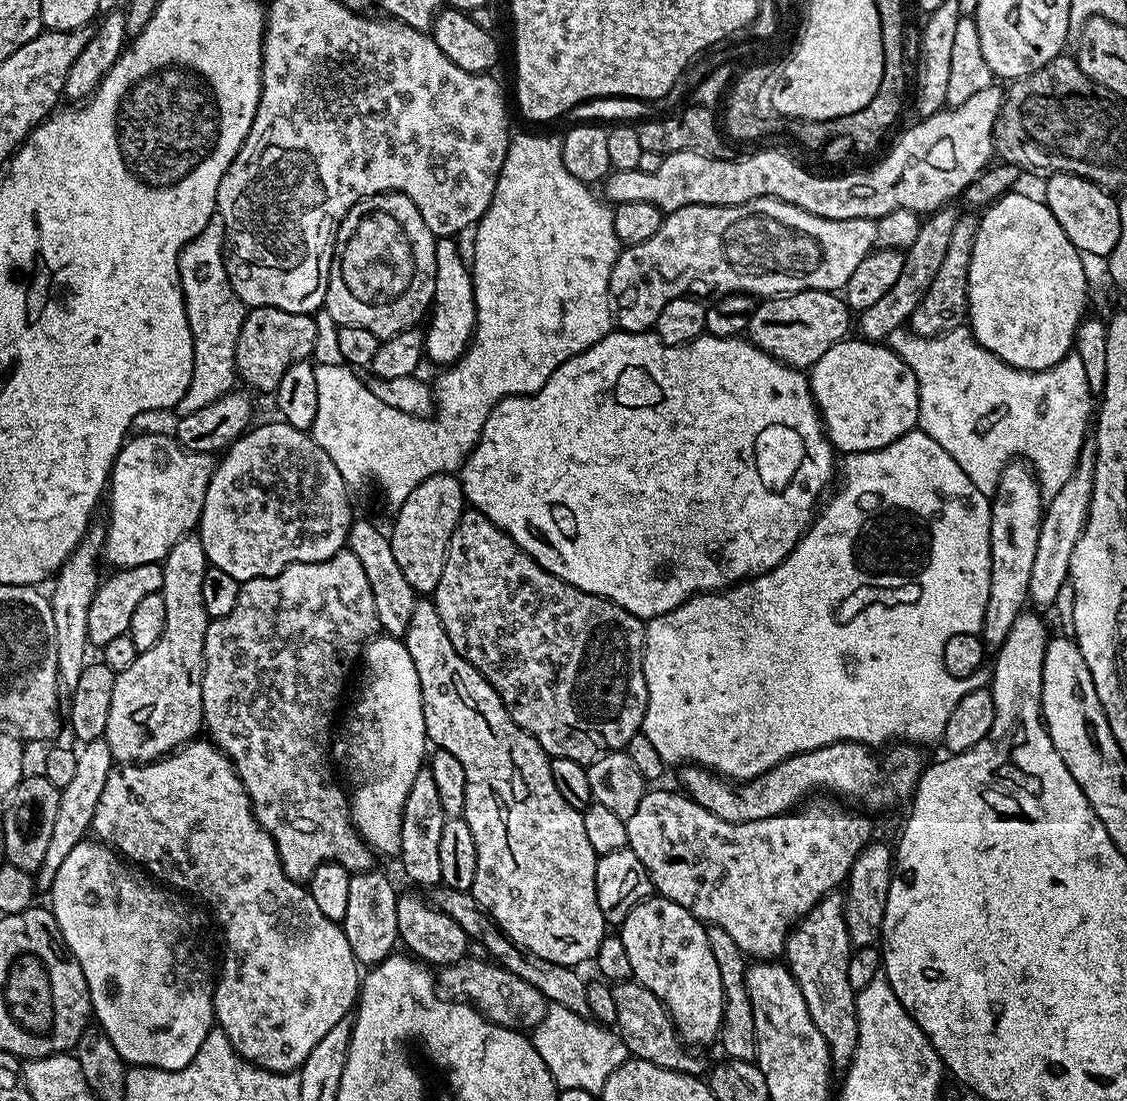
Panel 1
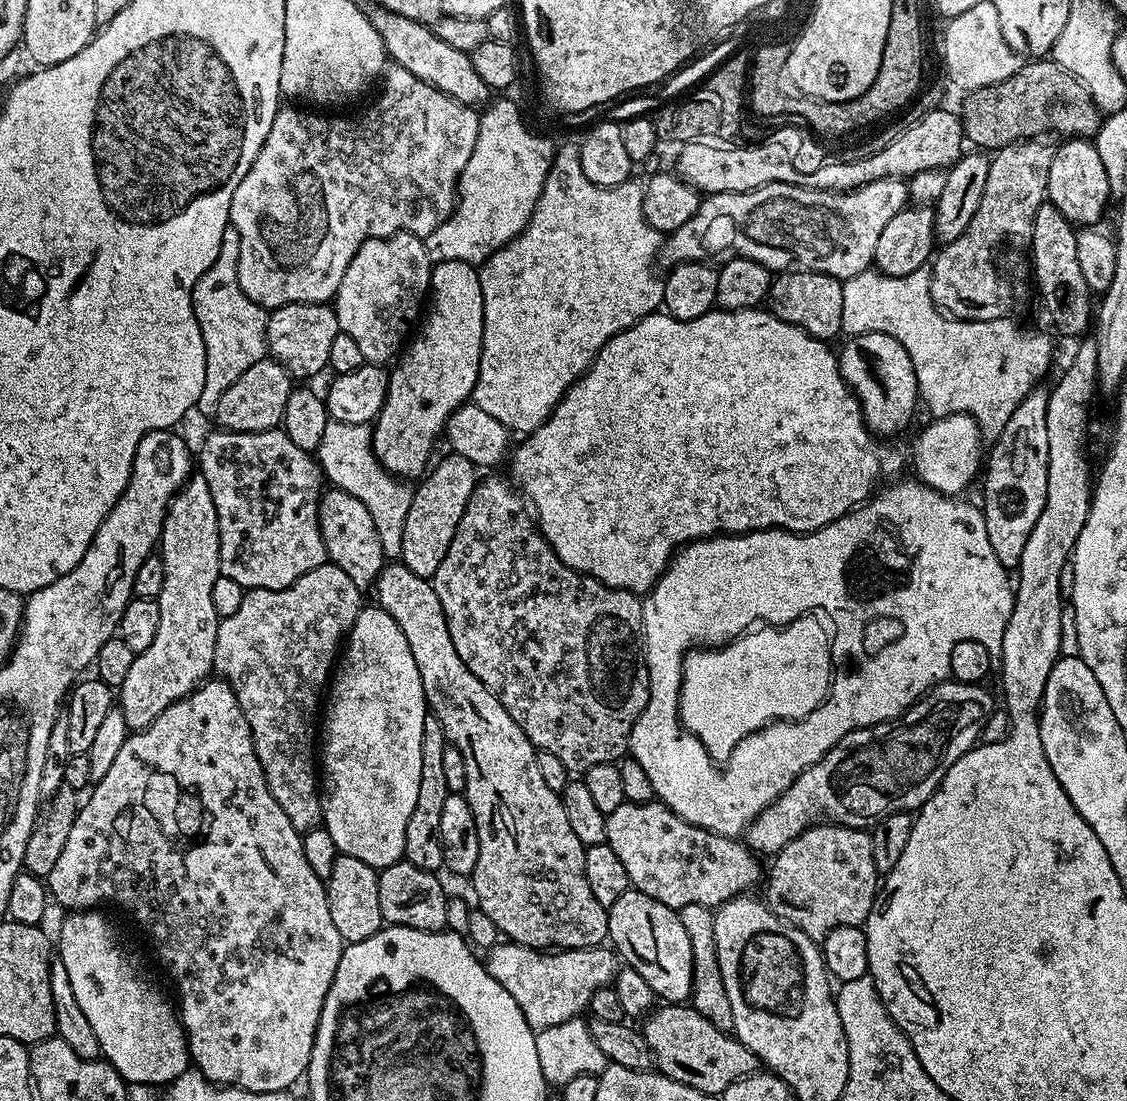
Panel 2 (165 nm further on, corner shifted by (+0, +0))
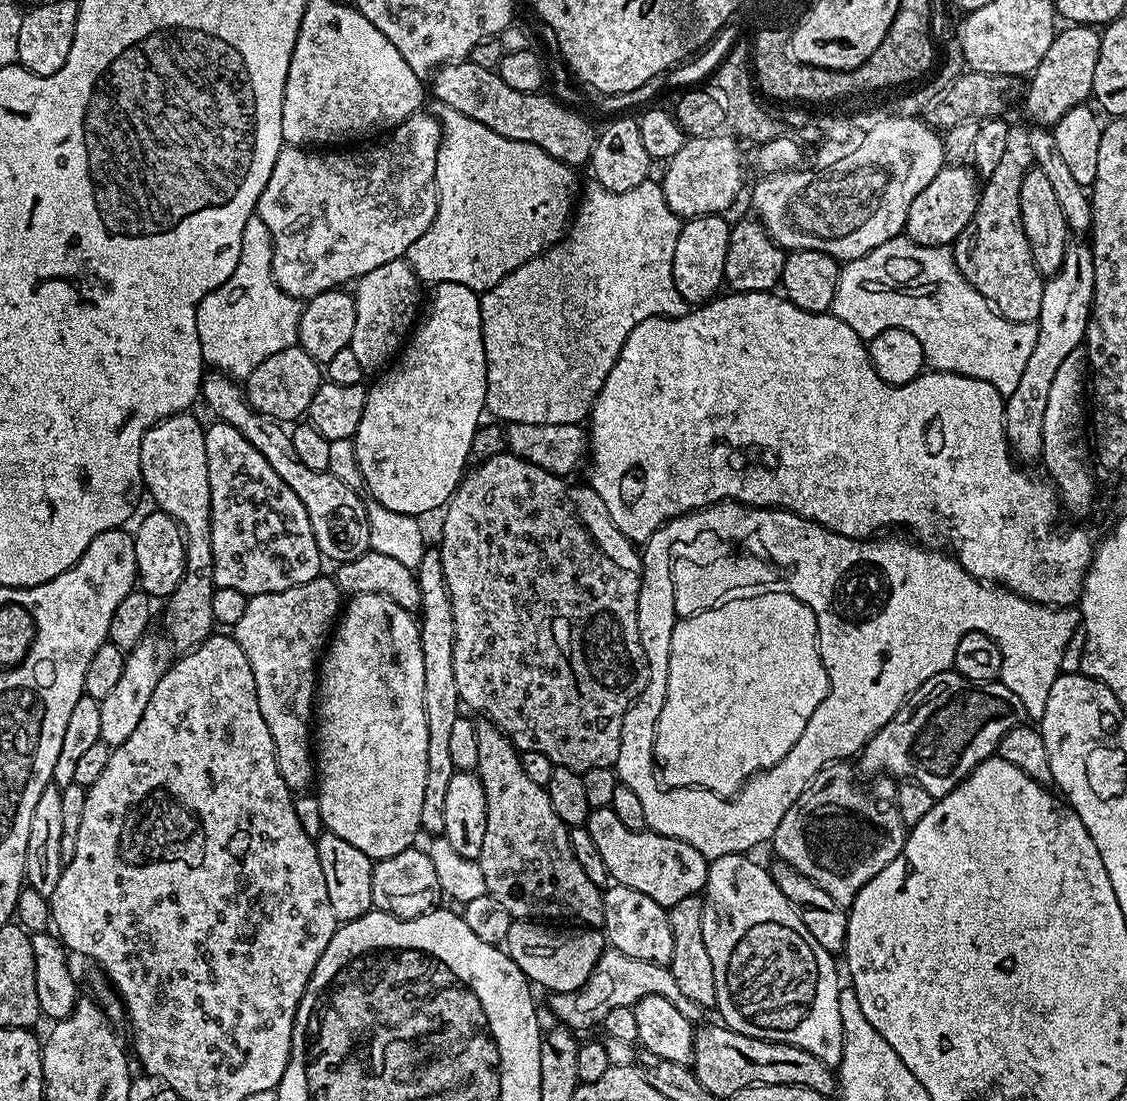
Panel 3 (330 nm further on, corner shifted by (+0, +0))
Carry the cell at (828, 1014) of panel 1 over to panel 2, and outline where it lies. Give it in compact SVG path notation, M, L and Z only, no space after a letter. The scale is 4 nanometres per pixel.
M821 822L813 824L794 842L787 844L771 857L772 869L767 869L768 896L766 903L774 914L778 914L798 930L806 933L811 940L823 941L824 935L838 926L863 926L868 921L870 910L878 895L878 873L874 866L874 846L871 831L863 828L848 828L845 824Z

